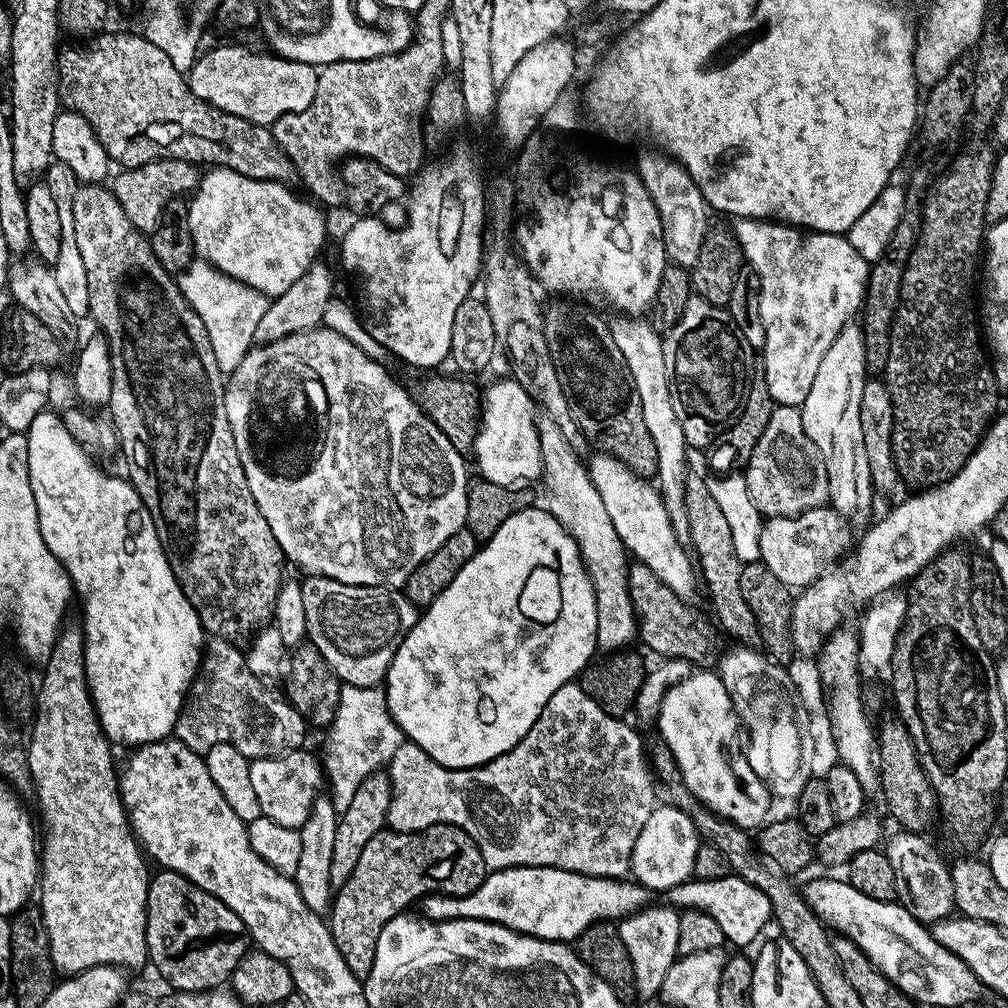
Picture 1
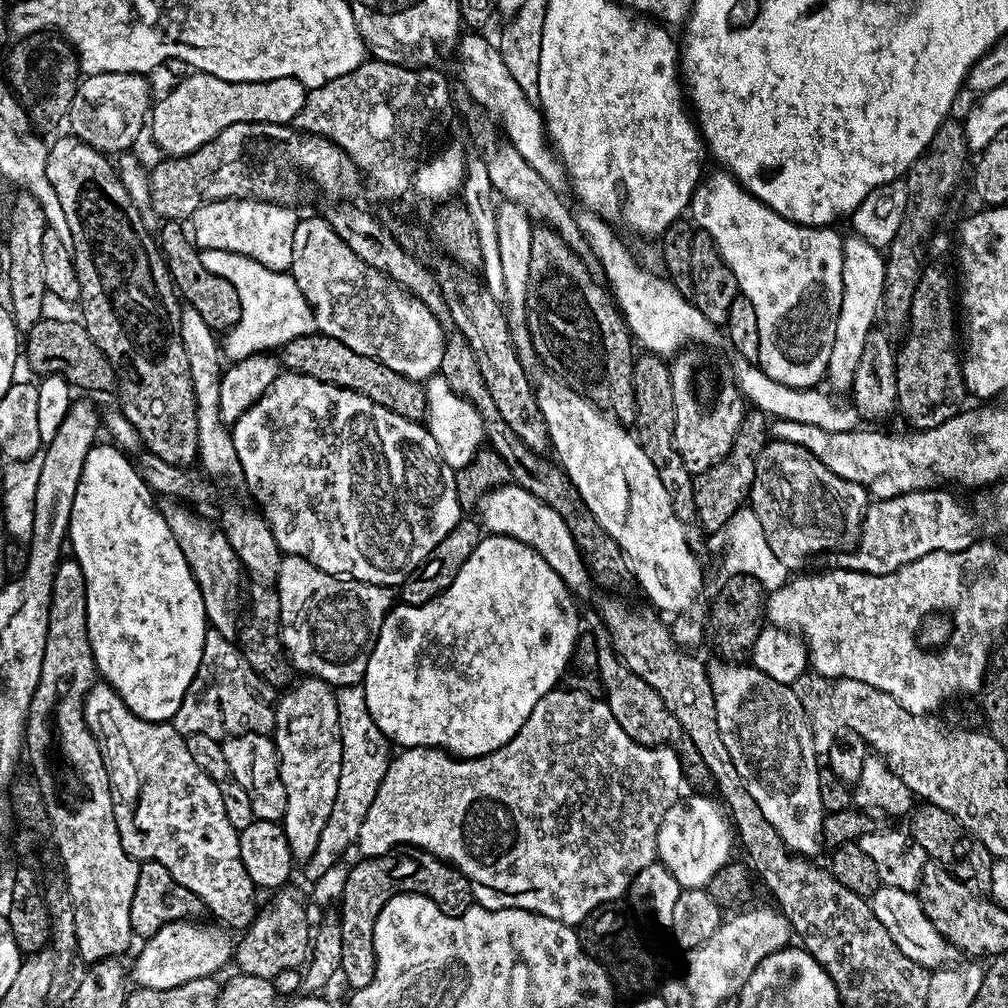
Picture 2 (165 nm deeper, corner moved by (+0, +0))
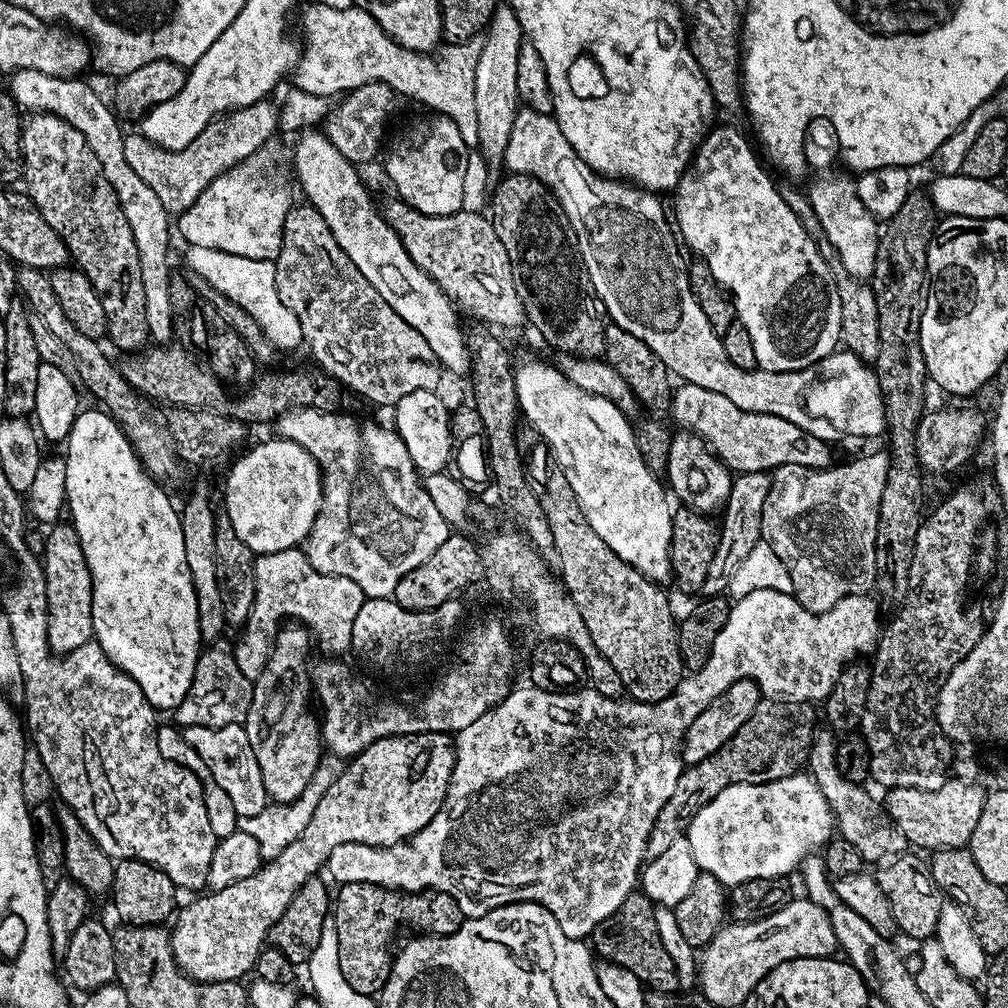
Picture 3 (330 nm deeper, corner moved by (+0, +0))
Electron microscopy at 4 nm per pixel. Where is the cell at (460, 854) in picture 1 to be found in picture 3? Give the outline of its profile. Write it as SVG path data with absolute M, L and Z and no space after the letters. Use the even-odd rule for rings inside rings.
M363 879L349 884L341 883L340 889L334 892L334 907L330 918L338 930L338 966L342 966L342 974L358 994L375 997L384 989L384 983L392 973L394 947L392 939L396 936L400 924L413 924L416 930L433 936L449 936L464 925L466 913L458 906L458 902L445 892L431 894L386 894L385 889L375 882L365 882Z

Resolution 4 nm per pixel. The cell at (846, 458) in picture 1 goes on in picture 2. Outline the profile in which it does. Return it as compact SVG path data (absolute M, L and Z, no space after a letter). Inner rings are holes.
M848 234L842 240L842 306L834 326L834 346L830 346L830 358L826 373L827 383L832 383L831 391L847 393L854 382L854 366L862 354L868 333L873 331L875 320L884 299L884 262L881 249L875 248L862 237Z

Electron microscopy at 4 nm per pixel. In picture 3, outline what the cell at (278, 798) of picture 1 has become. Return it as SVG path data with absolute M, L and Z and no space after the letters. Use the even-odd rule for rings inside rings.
M227 724L222 728L186 726L183 736L198 752L207 766L207 773L213 776L216 784L226 791L238 816L250 817L262 813L264 807L270 803L266 787L263 786L262 772L254 751L250 748L250 741L241 724Z

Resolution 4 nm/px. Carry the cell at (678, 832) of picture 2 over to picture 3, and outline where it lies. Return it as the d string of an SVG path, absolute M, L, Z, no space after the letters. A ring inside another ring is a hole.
M796 770L791 774L767 780L765 784L735 784L726 786L722 794L718 794L690 822L687 833L690 850L694 854L694 862L702 872L714 874L718 882L725 886L733 886L751 879L784 878L787 872L795 873L806 857L817 850L834 836L832 811L822 798L822 790L818 790L816 780L807 771Z

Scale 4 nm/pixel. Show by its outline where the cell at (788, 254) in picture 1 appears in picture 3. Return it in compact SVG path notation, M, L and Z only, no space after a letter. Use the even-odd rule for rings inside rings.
M713 127L708 135L704 137L703 144L696 149L692 157L692 163L688 165L688 169L684 172L684 177L680 179L679 184L674 189L674 197L676 196L674 224L682 237L683 243L685 245L688 243L696 251L695 255L699 259L708 262L708 269L711 270L714 279L731 296L732 305L736 308L736 320L750 334L750 342L754 342L754 358L757 365L765 372L800 372L804 368L809 368L812 364L817 364L819 360L826 358L831 352L837 351L838 345L842 340L840 335L842 302L838 298L836 280L832 276L832 270L820 253L819 243L813 240L811 234L804 229L802 222L794 214L794 210L790 210L790 206L786 206L777 181L772 181L764 173L765 165L762 163L761 157L757 156L752 153L752 148L748 145L747 138L738 129Z

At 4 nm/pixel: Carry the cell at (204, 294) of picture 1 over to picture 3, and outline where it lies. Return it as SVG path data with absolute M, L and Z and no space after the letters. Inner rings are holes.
M191 245L188 251L188 264L195 275L206 278L214 290L233 300L264 332L264 337L273 349L296 348L304 344L302 326L295 314L278 298L276 285L276 265L270 260L242 258L238 254L226 254L222 250L210 250L206 246Z

